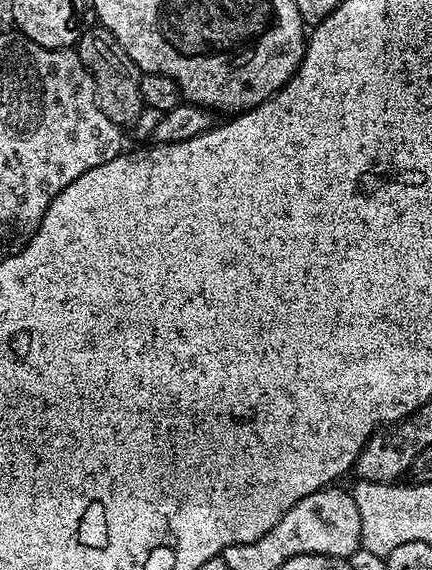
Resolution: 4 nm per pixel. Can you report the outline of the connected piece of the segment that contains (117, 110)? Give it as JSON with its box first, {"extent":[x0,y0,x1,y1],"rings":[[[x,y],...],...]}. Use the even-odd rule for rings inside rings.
{"extent":[75,25,143,125],"rings":[[[93,25],[93,28],[82,30],[80,39],[75,44],[77,55],[83,65],[91,73],[93,84],[97,90],[97,104],[111,121],[118,125],[131,125],[139,117],[143,109],[141,101],[141,68],[127,57],[123,45],[106,27]]]}

